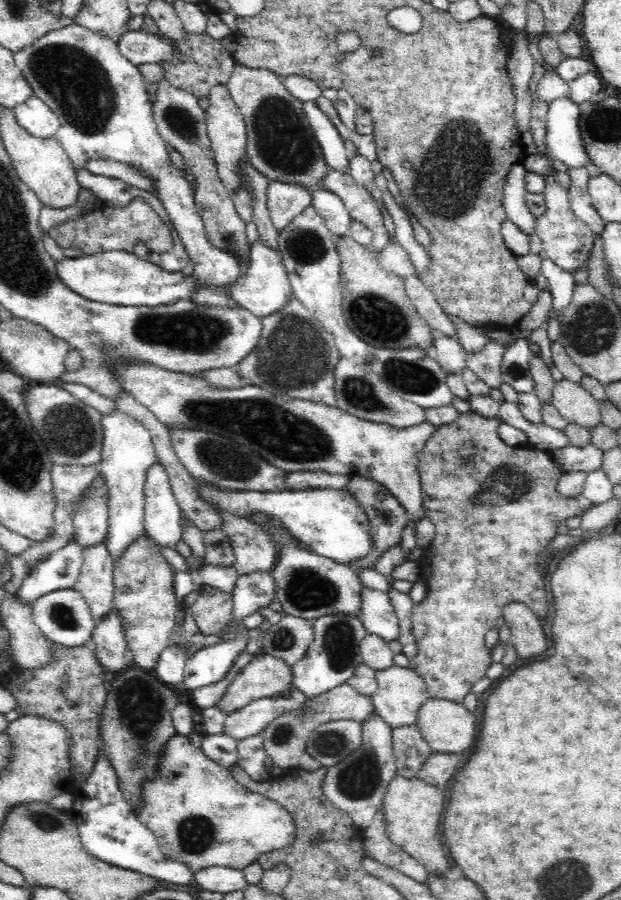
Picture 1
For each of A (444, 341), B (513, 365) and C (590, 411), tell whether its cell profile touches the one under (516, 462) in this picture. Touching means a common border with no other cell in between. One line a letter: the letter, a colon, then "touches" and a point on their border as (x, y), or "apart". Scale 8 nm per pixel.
A: apart
B: apart
C: apart

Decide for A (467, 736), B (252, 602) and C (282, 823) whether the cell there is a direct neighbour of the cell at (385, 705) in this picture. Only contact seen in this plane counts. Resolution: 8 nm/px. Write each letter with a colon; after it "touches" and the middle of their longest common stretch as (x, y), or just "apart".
A: touches (420, 707)
B: apart
C: apart

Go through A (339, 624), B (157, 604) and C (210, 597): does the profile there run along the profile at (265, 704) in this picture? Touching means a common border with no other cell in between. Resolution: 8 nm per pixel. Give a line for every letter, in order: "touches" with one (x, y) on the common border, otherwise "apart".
A: touches (299, 689)
B: apart
C: apart

